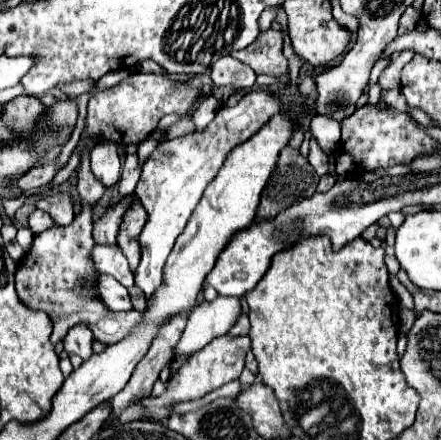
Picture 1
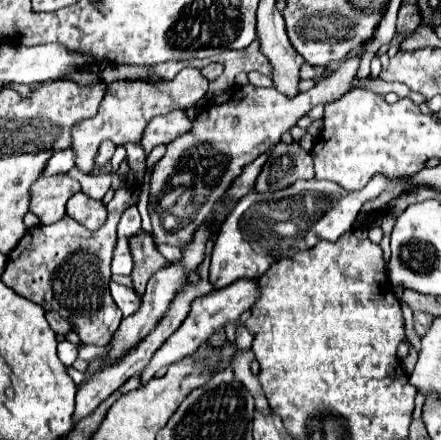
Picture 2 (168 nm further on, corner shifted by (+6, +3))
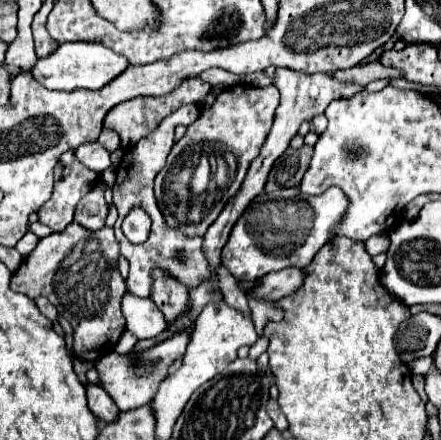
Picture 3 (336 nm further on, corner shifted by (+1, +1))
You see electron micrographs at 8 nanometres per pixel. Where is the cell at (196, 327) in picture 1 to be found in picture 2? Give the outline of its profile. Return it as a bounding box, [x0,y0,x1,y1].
[141,280,259,386]

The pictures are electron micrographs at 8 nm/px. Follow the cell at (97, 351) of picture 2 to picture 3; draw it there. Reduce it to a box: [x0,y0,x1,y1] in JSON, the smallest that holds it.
[122,292,166,340]

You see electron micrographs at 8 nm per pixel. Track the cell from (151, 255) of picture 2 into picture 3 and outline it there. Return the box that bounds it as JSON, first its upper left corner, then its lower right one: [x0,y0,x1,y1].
[150,268,188,320]

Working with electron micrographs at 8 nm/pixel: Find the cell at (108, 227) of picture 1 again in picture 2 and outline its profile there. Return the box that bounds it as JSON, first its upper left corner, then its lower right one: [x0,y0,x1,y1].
[67,192,107,230]

